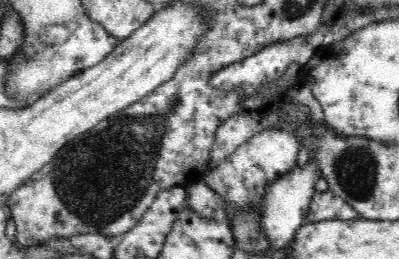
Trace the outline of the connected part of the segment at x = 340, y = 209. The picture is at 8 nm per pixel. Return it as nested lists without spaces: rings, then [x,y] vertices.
[[[329,189],[326,191],[315,190],[312,196],[306,223],[326,221],[332,218],[340,218],[348,221],[360,218],[360,214],[347,201],[334,195]]]

